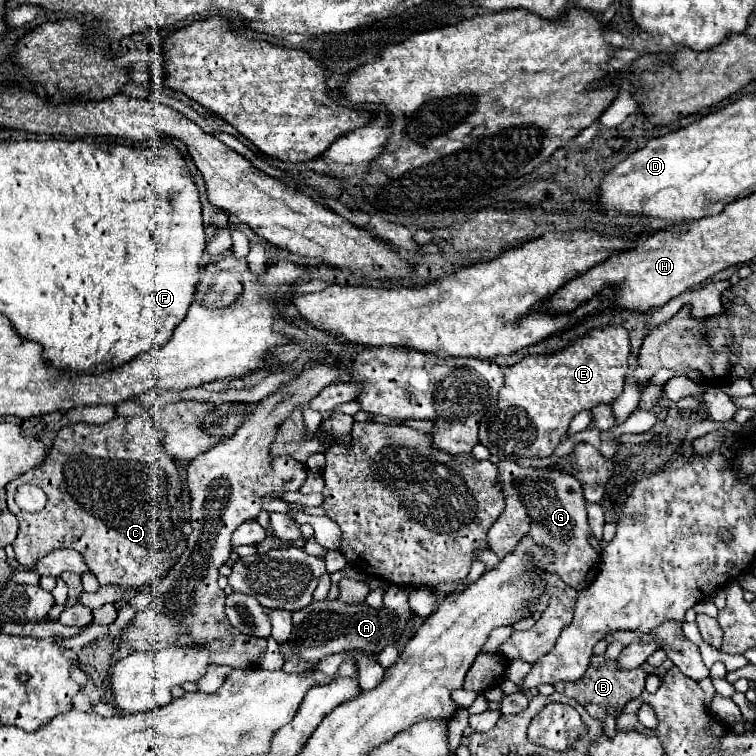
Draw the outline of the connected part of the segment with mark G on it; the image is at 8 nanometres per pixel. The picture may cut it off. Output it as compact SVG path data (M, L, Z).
M504 460L498 464L498 488L504 492L506 506L488 532L490 550L502 558L528 534L540 546L554 550L554 562L546 572L558 574L574 590L588 588L600 566L600 556L588 542L590 524L580 482L558 466L524 468Z

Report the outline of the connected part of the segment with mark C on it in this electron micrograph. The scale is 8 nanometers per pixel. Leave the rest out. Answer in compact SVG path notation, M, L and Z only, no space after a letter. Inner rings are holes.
M142 414L142 416L114 416L110 422L106 424L86 424L86 422L76 422L76 424L68 424L68 426L62 426L54 440L52 440L52 446L50 450L46 452L42 464L22 476L18 476L16 480L12 480L8 486L6 486L6 492L8 492L8 510L10 514L14 514L20 522L20 528L18 528L18 536L16 540L12 542L14 546L14 552L16 552L16 560L24 566L24 568L32 568L36 564L36 560L42 560L42 556L48 556L52 550L58 550L58 548L72 548L72 550L78 550L86 564L90 566L90 572L98 578L98 582L102 586L106 584L114 584L114 586L120 586L124 590L140 590L144 584L148 584L150 580L158 578L158 576L164 576L176 562L178 558L182 556L182 552L186 550L186 536L182 534L182 524L184 524L184 508L182 508L182 480L180 480L180 472L176 468L176 462L166 456L166 452L162 452L162 442L156 438L156 432L154 432L154 426L152 426L152 418ZM22 484L36 484L44 490L46 494L46 506L40 510L40 512L22 512L16 502L14 502L14 494L16 494L16 488L22 486Z

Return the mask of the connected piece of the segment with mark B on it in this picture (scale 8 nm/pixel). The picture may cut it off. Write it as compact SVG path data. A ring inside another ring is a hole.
M608 660L602 666L590 666L580 680L558 682L558 684L554 684L554 688L556 688L556 692L562 692L562 694L578 700L578 704L582 704L592 718L604 722L608 708L614 708L614 716L618 718L622 714L622 708L626 706L626 702L630 702L632 698L638 698L644 692L646 676L648 674L642 668L622 670L622 668L616 668L616 660Z

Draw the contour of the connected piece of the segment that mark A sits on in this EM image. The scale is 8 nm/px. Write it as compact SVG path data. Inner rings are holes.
M320 600L292 614L294 632L288 642L280 646L284 658L306 658L320 660L324 656L344 652L344 650L364 650L380 652L388 644L394 644L394 630L398 624L398 614L388 608L372 608L366 602L346 604L342 600Z

